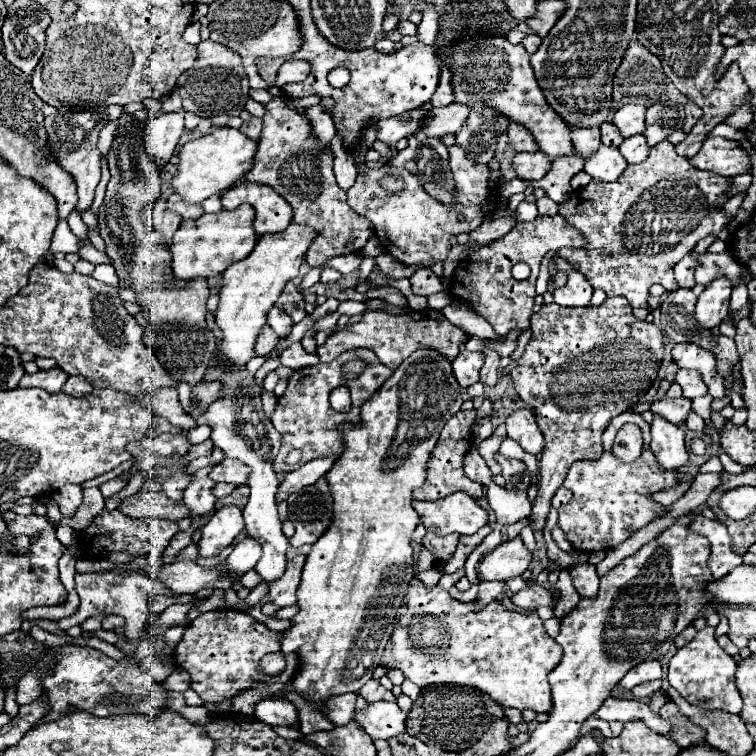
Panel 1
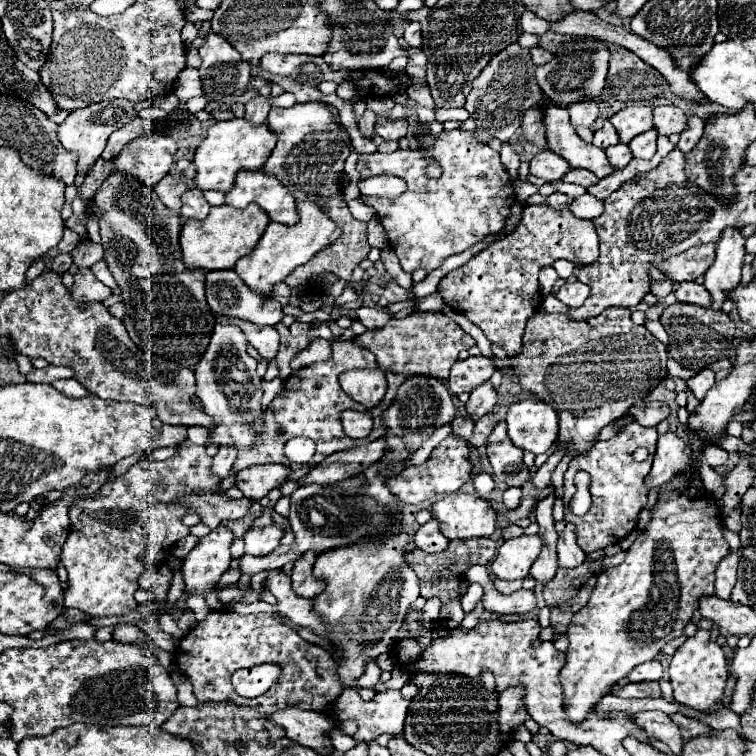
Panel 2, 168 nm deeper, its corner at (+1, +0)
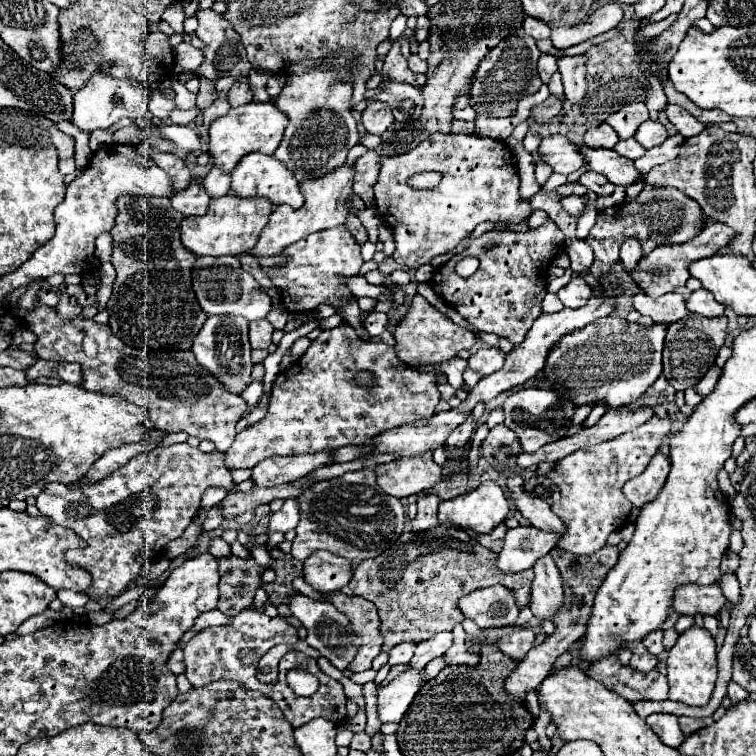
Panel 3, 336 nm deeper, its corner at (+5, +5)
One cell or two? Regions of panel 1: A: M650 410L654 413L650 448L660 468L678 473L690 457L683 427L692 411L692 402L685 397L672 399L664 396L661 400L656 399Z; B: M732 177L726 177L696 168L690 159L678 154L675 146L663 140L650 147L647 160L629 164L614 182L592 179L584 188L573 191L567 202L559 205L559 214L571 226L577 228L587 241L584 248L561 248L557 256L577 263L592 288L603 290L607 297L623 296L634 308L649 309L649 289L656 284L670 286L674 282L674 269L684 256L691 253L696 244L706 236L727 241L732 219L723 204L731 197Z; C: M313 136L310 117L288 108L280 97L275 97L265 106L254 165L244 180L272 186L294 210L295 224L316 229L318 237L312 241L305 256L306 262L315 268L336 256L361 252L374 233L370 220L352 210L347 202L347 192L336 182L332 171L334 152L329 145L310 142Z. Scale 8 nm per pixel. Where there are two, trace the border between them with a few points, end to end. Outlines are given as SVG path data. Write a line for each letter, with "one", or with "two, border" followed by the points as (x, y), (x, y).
A: two, border (654, 415), (657, 414), (669, 422), (683, 426)
B: one
C: one

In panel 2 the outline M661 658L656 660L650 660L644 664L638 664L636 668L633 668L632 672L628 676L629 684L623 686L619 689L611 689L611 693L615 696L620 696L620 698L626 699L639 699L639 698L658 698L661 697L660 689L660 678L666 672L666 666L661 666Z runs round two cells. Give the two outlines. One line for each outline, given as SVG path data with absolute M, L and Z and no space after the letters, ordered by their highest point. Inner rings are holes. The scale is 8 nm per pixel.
M658 658L644 664L638 664L628 676L629 682L660 681L660 678L662 678L662 675L666 672L666 666L665 664L661 666L661 661L661 658Z
M660 681L629 683L623 688L611 689L611 693L620 698L658 698L661 697Z

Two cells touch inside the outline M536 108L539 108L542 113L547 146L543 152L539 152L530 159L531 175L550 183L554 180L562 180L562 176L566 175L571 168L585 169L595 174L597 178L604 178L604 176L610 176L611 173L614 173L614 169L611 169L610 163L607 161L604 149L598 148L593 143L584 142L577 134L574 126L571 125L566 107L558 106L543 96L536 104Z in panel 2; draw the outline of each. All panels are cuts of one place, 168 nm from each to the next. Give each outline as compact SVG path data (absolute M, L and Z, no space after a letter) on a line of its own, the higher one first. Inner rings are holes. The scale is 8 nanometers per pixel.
M543 96L536 104L536 108L539 108L543 117L546 149L565 159L571 168L585 169L595 174L597 178L614 173L604 149L598 148L593 143L584 142L577 134L571 125L566 107L558 106Z
M544 149L530 159L530 174L537 178L542 178L545 182L550 183L554 180L562 180L571 166L555 152Z

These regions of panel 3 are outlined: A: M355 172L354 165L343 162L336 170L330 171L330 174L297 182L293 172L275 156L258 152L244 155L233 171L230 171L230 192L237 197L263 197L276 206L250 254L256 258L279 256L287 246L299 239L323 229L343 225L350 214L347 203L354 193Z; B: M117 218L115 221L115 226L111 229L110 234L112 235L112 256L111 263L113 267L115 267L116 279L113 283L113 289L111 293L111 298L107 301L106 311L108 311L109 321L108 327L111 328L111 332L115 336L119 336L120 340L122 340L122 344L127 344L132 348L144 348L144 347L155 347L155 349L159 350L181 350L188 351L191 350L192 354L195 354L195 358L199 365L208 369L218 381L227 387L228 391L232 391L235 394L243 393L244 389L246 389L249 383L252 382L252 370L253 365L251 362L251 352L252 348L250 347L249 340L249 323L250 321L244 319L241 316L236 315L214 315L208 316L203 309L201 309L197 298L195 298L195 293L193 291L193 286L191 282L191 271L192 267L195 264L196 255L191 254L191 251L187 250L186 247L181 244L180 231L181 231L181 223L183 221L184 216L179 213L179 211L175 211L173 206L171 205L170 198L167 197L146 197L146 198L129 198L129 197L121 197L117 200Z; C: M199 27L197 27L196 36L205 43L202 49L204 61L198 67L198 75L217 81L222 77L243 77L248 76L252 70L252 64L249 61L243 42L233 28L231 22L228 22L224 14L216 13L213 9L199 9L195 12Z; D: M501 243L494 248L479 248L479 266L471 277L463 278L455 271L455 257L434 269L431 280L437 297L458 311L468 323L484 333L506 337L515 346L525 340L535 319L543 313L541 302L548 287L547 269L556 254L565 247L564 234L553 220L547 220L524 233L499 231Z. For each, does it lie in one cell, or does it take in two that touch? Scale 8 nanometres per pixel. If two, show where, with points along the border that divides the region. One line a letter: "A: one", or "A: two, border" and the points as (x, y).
A: two, border (300, 182), (299, 189), (303, 195), (301, 206), (295, 208), (285, 203), (276, 206)
B: two, border (208, 316), (194, 335), (191, 349)
C: one
D: one

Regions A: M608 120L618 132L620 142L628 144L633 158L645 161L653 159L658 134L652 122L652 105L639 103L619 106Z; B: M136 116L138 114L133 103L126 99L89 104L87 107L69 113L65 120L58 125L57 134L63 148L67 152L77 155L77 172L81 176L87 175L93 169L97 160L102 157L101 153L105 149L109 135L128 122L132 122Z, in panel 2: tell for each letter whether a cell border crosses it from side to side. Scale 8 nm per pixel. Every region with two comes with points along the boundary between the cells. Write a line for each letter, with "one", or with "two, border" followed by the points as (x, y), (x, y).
A: two, border (653, 129), (651, 128), (635, 135), (628, 143)
B: one

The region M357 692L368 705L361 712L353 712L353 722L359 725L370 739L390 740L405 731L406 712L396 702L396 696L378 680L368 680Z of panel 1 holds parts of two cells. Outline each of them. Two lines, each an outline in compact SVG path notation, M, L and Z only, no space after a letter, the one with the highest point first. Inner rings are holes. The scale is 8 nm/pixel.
M368 680L357 692L366 699L366 702L396 701L396 696L382 686L378 680Z
M396 701L368 703L361 712L353 712L353 722L356 722L360 729L364 730L365 734L368 734L373 741L380 738L388 741L390 738L395 738L395 736L398 736L405 731L407 714L398 706Z

